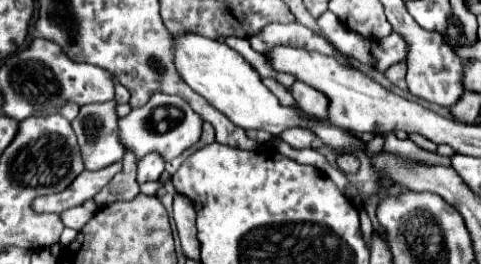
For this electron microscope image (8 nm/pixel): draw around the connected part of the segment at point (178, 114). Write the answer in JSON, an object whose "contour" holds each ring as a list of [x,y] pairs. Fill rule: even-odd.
{"contour":[[[153,93],[145,105],[131,109],[129,115],[119,119],[119,143],[125,147],[125,151],[131,151],[137,161],[141,161],[147,153],[159,153],[165,161],[171,161],[199,141],[201,125],[201,117],[193,113],[185,99],[177,95]]]}

